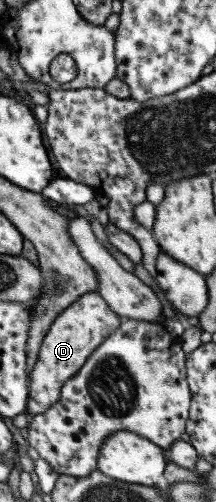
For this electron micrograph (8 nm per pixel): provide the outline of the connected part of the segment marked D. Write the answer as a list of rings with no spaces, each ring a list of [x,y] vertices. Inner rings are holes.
[[[98,292],[82,294],[69,307],[66,307],[51,322],[40,349],[37,353],[37,364],[28,378],[28,399],[26,414],[40,415],[59,398],[60,388],[81,366],[85,359],[113,333],[121,322],[100,297]]]

